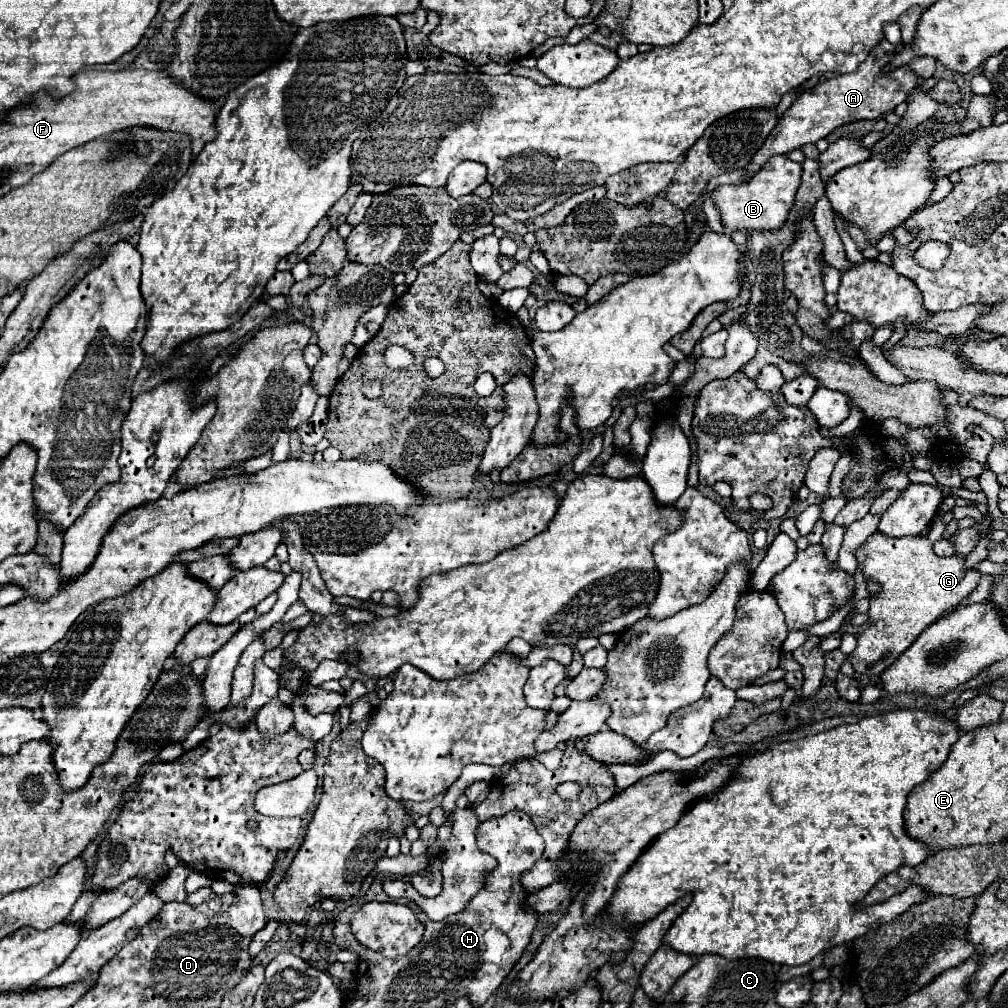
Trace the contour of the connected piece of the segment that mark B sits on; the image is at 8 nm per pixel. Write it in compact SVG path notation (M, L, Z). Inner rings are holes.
M772 156L750 180L738 186L730 186L730 184L716 186L712 190L712 200L720 212L724 228L728 232L780 228L786 222L790 208L794 206L794 198L800 186L800 176L802 176L802 164L792 162L786 156Z

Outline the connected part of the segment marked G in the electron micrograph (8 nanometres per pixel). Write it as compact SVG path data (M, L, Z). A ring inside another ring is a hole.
M872 534L856 552L866 578L882 584L882 592L870 600L870 628L858 634L858 646L848 656L862 676L880 676L912 642L942 614L962 604L980 582L978 566L966 568L964 556L938 556L926 536L888 538Z

